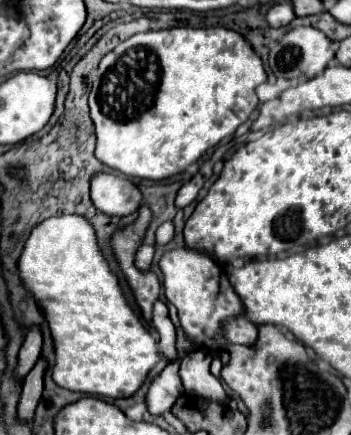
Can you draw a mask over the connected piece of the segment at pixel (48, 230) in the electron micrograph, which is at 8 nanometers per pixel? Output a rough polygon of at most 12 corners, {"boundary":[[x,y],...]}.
{"boundary":[[76,214],[18,268],[56,346],[54,382],[134,396],[162,354]]}

